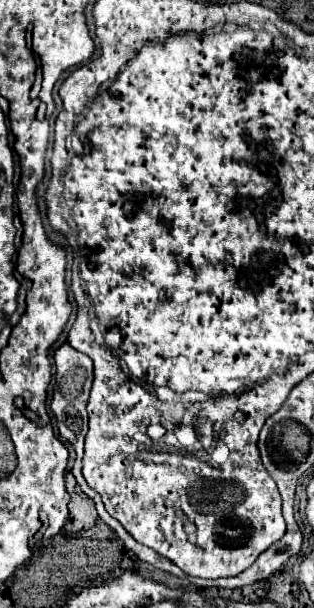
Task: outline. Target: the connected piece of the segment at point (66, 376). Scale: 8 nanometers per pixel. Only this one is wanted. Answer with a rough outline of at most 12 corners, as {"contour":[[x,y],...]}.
{"contour":[[68,343],[54,353],[52,411],[76,449],[72,475],[84,487],[90,357]]}

